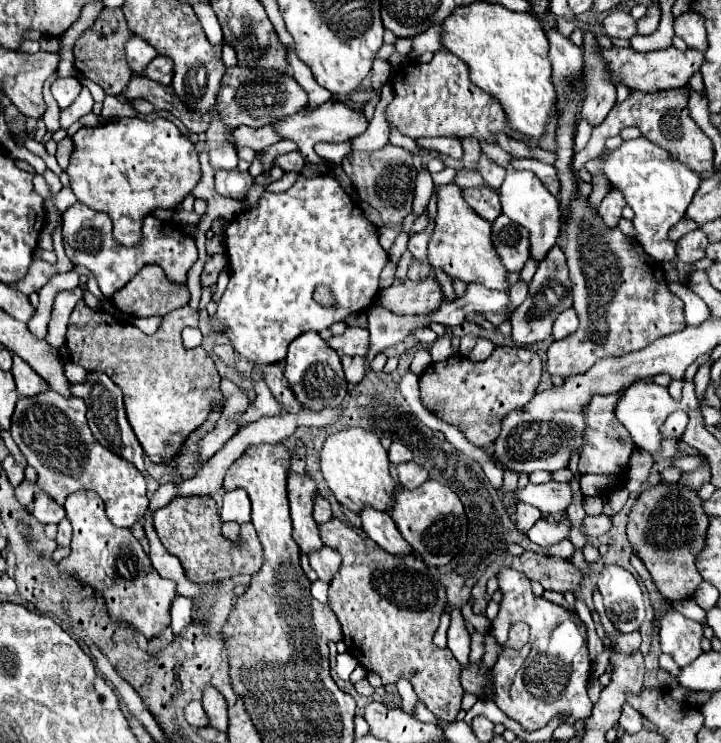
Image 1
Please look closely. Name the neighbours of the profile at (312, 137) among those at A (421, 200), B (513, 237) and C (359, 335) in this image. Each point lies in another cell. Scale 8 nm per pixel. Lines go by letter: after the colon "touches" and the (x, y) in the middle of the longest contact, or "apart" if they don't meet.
A: apart
B: apart
C: apart

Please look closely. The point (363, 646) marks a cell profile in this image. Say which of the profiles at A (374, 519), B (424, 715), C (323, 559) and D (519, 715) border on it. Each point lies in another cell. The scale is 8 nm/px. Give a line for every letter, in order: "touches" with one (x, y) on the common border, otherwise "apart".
A: touches (383, 548)
B: touches (429, 709)
C: touches (340, 559)
D: touches (460, 681)

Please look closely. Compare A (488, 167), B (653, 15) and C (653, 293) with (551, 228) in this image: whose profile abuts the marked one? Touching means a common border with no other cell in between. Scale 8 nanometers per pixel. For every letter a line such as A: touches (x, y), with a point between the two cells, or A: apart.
A: touches (503, 180)
B: apart
C: touches (559, 230)

